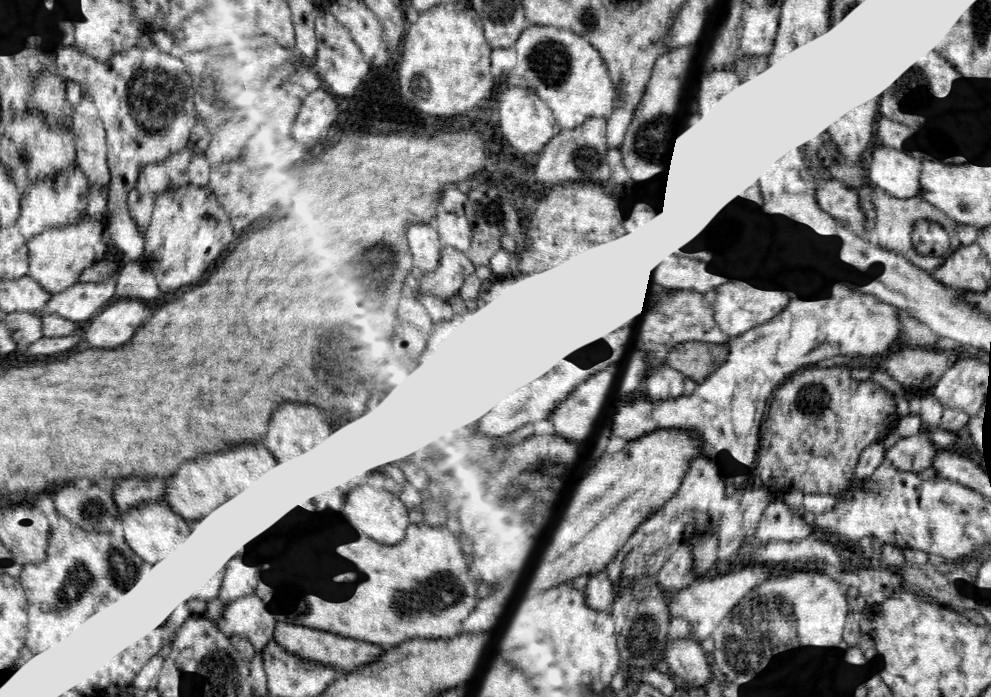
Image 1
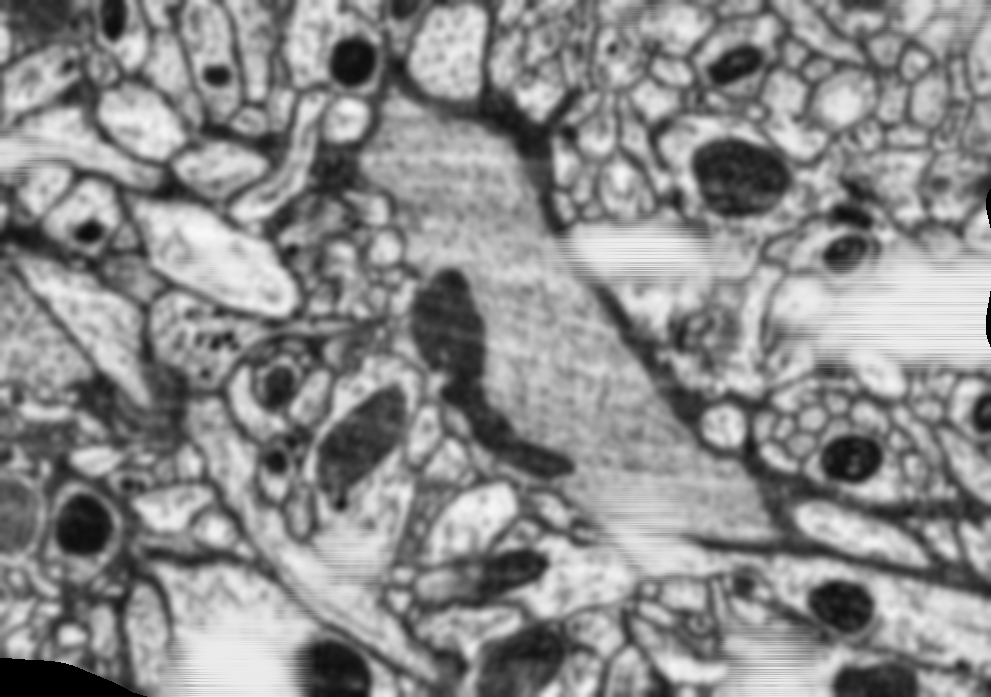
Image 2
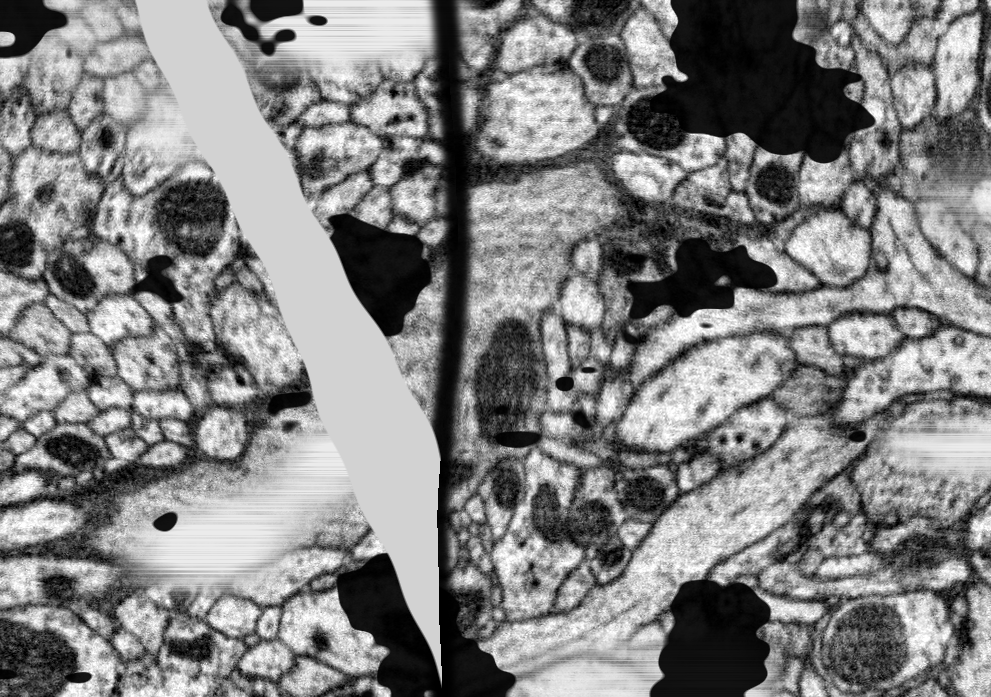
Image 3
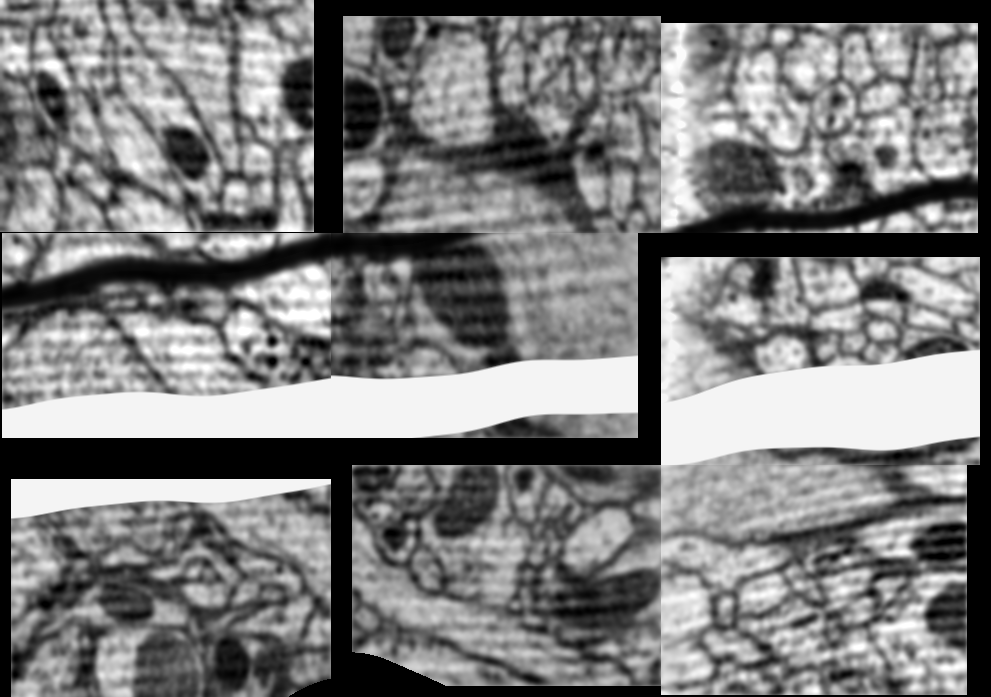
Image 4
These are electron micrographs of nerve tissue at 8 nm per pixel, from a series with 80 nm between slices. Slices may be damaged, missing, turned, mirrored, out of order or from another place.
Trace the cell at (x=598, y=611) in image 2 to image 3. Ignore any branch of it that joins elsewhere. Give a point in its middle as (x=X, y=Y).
(x=310, y=678)

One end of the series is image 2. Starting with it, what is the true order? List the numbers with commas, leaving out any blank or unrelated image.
2, 4, 3, 1

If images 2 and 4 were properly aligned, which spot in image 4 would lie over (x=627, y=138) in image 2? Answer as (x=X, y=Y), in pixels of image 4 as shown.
(x=650, y=143)

